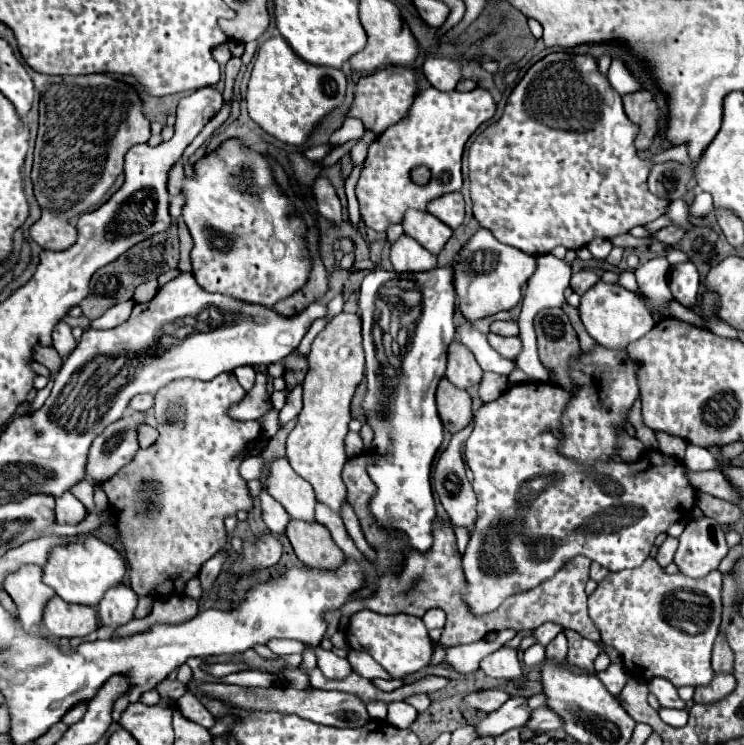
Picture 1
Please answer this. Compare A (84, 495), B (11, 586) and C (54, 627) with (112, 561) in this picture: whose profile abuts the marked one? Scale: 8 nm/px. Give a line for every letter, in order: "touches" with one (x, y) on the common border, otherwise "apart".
A: apart
B: touches (44, 582)
C: touches (74, 603)

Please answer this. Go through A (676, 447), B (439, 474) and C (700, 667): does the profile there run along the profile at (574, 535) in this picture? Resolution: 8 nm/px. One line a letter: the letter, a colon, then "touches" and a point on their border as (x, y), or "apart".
A: touches (670, 455)
B: touches (475, 508)
C: touches (629, 568)

